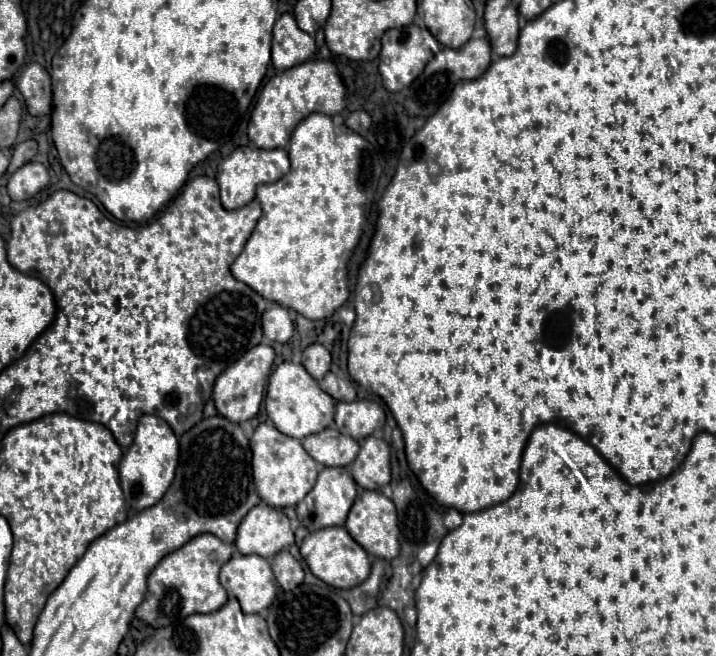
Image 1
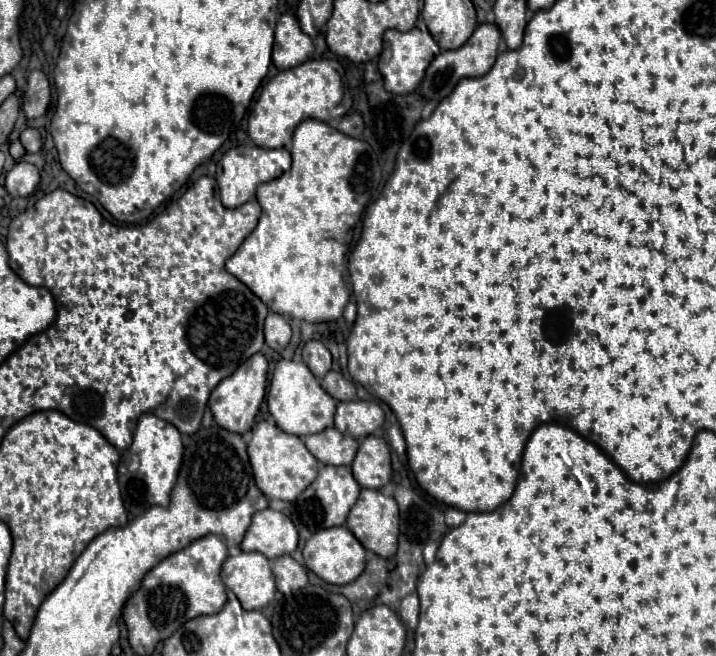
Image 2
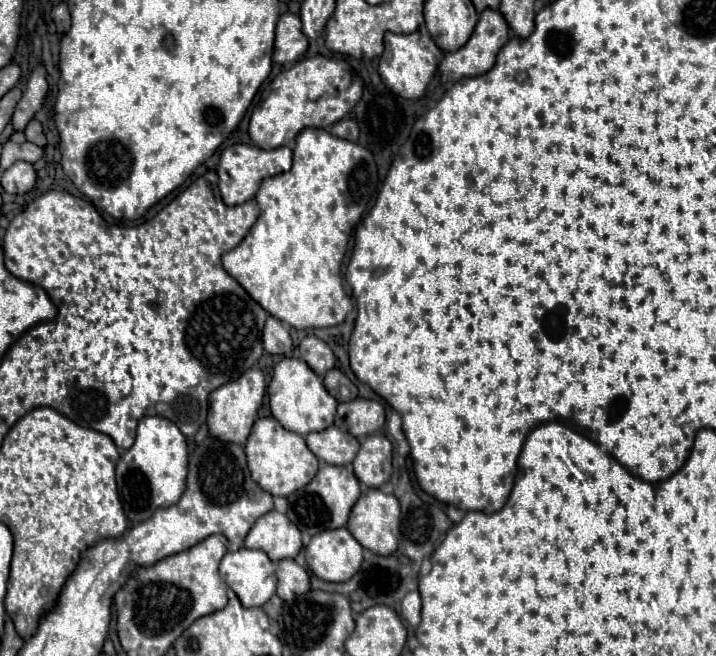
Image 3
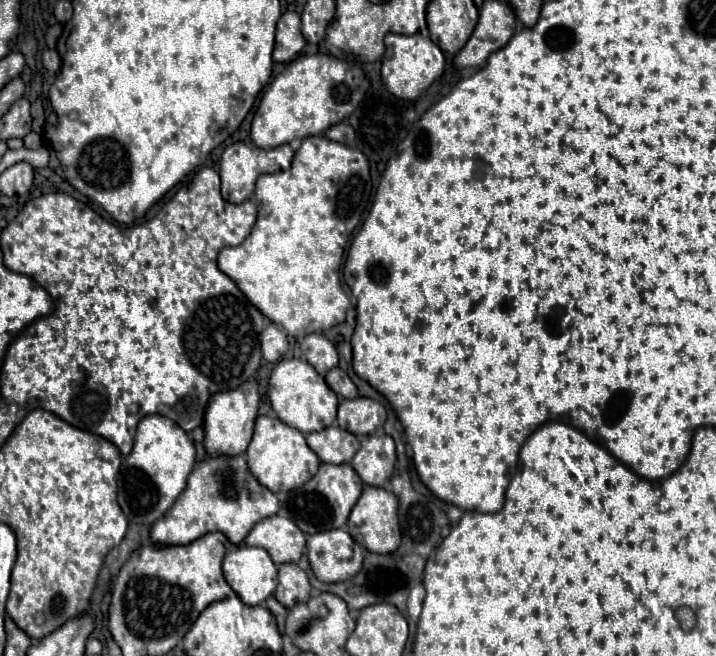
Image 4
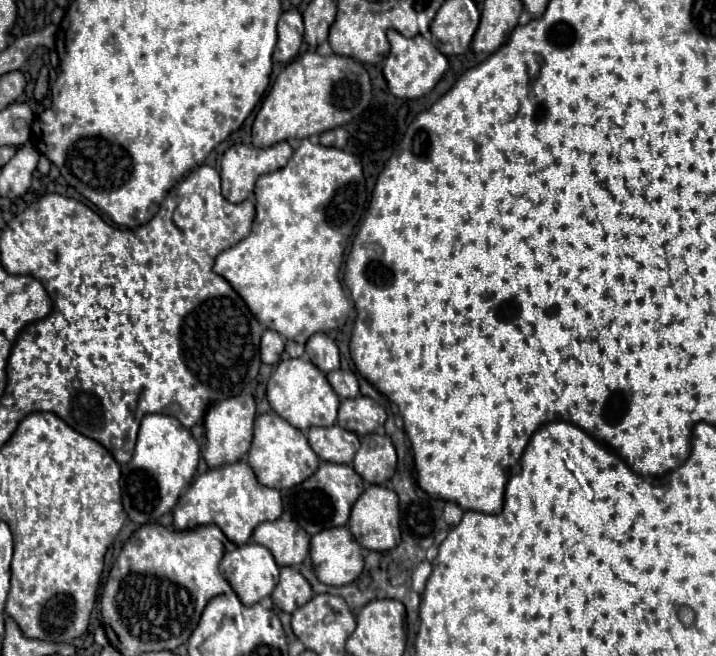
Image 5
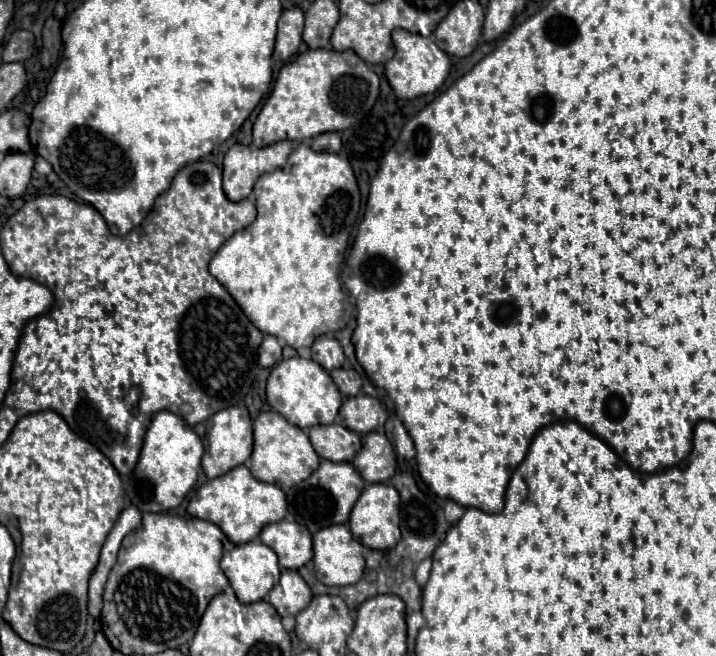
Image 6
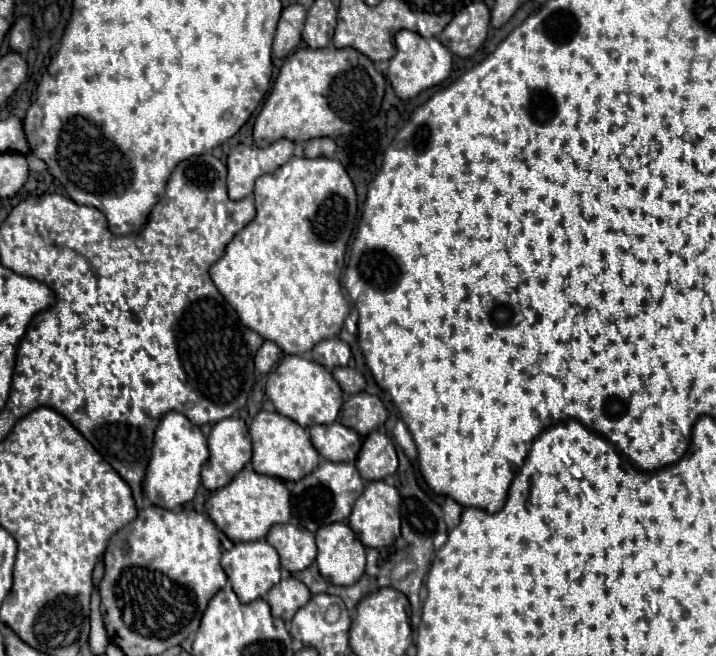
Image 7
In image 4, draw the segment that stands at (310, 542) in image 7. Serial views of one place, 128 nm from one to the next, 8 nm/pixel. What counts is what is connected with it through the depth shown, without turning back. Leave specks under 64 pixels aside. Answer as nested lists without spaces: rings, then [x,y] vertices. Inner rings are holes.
[[[274,514],[260,520],[260,524],[250,530],[246,544],[264,548],[272,556],[272,560],[276,560],[276,566],[280,566],[284,562],[298,562],[302,558],[306,538],[300,528],[292,524],[292,520]]]

